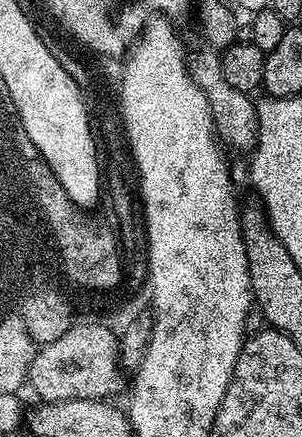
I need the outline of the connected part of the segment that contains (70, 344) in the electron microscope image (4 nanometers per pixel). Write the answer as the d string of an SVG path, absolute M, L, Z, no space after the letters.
M79 326L73 327L73 331L66 331L61 339L54 339L53 343L42 346L36 352L31 364L29 385L35 388L38 400L43 403L69 399L102 401L122 391L123 376L121 351L108 333L92 326Z

